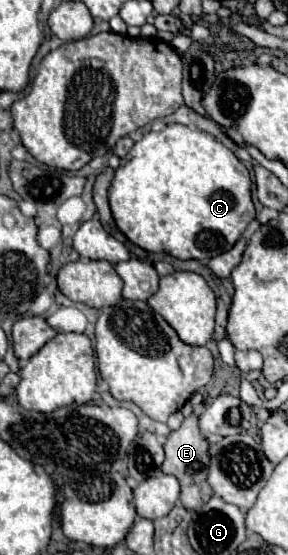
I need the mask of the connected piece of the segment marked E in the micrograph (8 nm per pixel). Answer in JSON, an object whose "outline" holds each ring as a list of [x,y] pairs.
{"outline":[[[187,416],[183,424],[171,432],[165,440],[165,462],[161,470],[165,474],[173,474],[181,484],[181,504],[187,510],[199,510],[213,494],[211,486],[207,484],[207,466],[209,466],[209,454],[207,454],[207,440],[201,436],[197,426],[197,416]]]}

